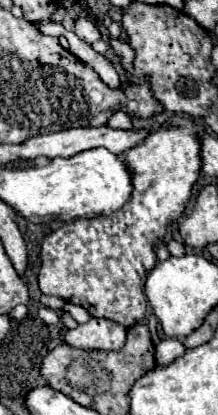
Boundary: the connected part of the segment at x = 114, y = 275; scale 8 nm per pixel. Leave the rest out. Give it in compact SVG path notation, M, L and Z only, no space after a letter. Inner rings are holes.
M172 116L166 126L160 126L158 130L148 134L142 144L126 152L124 160L134 174L132 200L110 216L76 218L72 222L66 222L62 228L58 228L56 232L48 234L42 240L40 272L38 272L38 286L42 294L58 296L66 302L86 308L90 316L108 318L128 328L144 318L148 308L144 282L150 268L156 266L156 254L154 254L156 240L164 238L168 224L184 214L192 196L192 188L200 178L200 168L202 168L200 132L202 132L202 124L198 124L198 120L188 116Z

